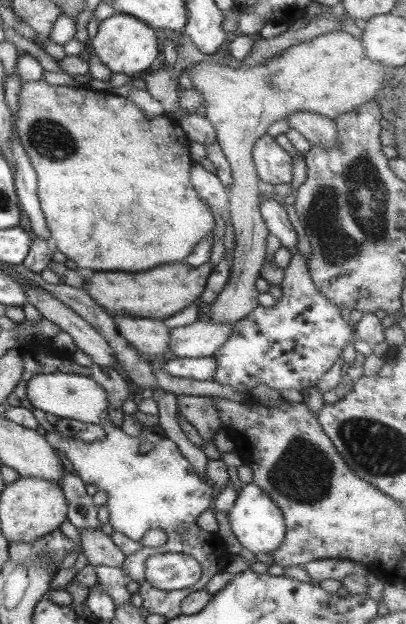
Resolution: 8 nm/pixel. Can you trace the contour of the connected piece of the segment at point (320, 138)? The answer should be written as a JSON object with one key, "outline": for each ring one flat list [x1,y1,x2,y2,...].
{"outline":[[293,111,286,118,289,127,297,131,313,147,330,150,336,142,333,119,309,111]]}

